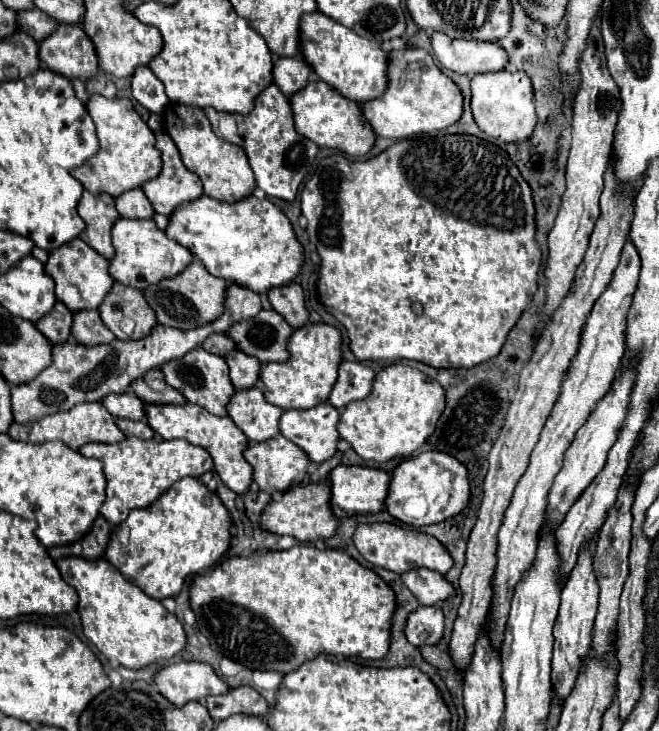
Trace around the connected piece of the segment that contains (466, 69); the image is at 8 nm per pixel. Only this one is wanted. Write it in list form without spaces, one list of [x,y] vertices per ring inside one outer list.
[[[434,32],[432,48],[444,68],[470,78],[482,72],[500,72],[508,64],[506,50],[498,42],[452,40],[442,32]]]

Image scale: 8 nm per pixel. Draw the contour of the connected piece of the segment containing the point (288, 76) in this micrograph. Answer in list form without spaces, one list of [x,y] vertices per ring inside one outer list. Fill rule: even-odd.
[[[276,58],[274,62],[274,84],[286,94],[292,96],[300,92],[308,84],[308,76],[312,74],[312,66],[302,58]]]

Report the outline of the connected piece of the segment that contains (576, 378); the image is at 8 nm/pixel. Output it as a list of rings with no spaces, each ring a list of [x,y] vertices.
[[[626,240],[624,248],[622,248],[620,264],[614,270],[608,288],[596,300],[596,304],[590,312],[590,318],[588,318],[586,328],[582,332],[578,354],[574,356],[570,368],[568,368],[568,378],[564,380],[562,392],[560,392],[550,416],[548,416],[548,422],[540,434],[536,448],[532,450],[528,470],[518,480],[512,502],[506,510],[504,524],[498,532],[498,564],[496,564],[496,572],[492,578],[494,598],[492,598],[492,606],[490,606],[490,612],[492,612],[490,630],[492,630],[492,640],[496,646],[500,646],[504,640],[504,628],[506,628],[506,620],[508,620],[508,610],[510,610],[514,586],[534,560],[538,532],[544,522],[542,514],[546,512],[548,492],[552,488],[554,476],[562,468],[564,452],[572,444],[578,428],[586,422],[588,414],[594,410],[596,402],[608,392],[612,380],[616,378],[618,368],[622,366],[622,358],[626,354],[626,316],[630,310],[630,300],[634,298],[634,288],[638,286],[638,272],[640,272],[638,250],[634,248],[634,244],[630,244],[630,240]]]

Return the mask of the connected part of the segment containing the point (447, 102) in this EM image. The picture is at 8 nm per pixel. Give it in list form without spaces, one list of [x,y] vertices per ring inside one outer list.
[[[406,48],[390,52],[390,84],[382,98],[362,102],[360,108],[380,138],[402,140],[412,134],[428,134],[444,130],[462,118],[462,90],[434,64],[434,58],[422,48]]]

